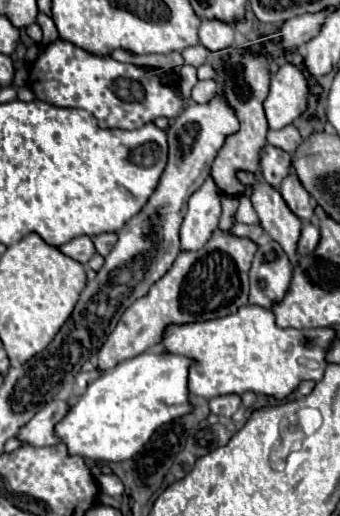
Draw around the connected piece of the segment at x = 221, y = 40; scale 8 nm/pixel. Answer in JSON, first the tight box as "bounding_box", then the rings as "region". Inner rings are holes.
{"bounding_box":[200,18,234,50],"region":[[[212,18],[212,20],[202,20],[200,24],[200,42],[208,48],[208,50],[222,50],[226,46],[232,46],[234,42],[234,26]]]}

